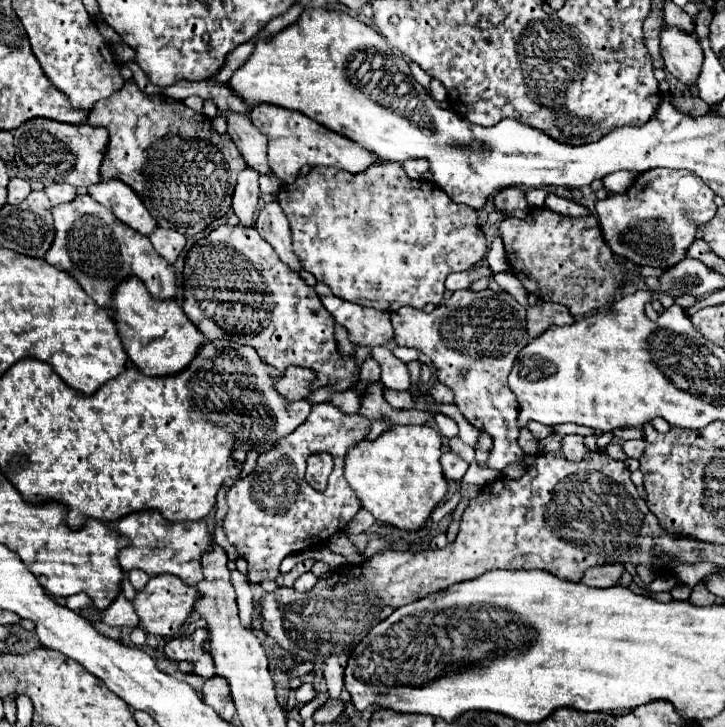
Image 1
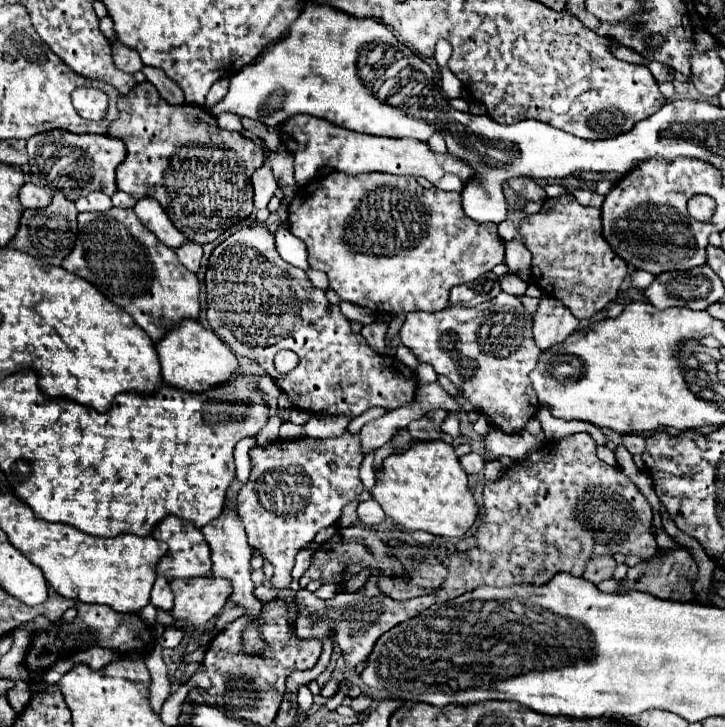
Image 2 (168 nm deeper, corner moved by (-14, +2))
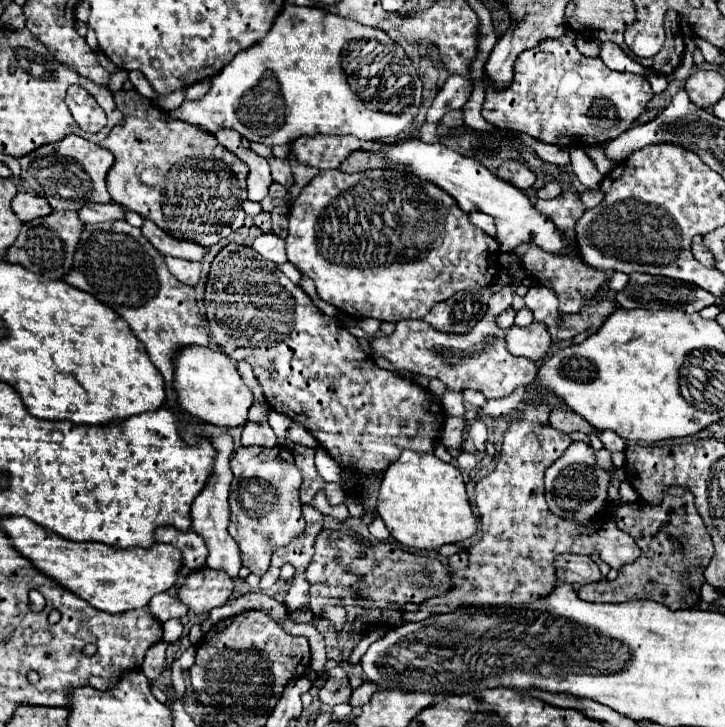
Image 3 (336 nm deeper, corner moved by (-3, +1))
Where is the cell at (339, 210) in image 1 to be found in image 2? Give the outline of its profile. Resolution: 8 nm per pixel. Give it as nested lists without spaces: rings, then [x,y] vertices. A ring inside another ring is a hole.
[[[333,172],[327,178],[317,178],[303,186],[289,204],[289,230],[307,244],[309,264],[329,276],[329,286],[341,300],[371,306],[379,312],[407,314],[413,310],[439,312],[449,304],[449,292],[457,284],[473,282],[481,274],[493,270],[503,262],[505,246],[493,222],[471,222],[463,214],[457,192],[443,192],[439,188],[423,190],[411,176],[391,174],[361,174],[349,176]],[[355,240],[361,240],[365,252],[355,250]]]

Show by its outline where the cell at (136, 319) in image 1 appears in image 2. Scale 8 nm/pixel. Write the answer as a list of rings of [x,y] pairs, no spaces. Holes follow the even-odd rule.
[[[183,318],[171,326],[171,330],[155,344],[155,352],[159,354],[163,380],[169,386],[173,384],[187,392],[203,392],[231,380],[239,372],[239,362],[231,348],[227,348],[213,330],[191,318]]]

